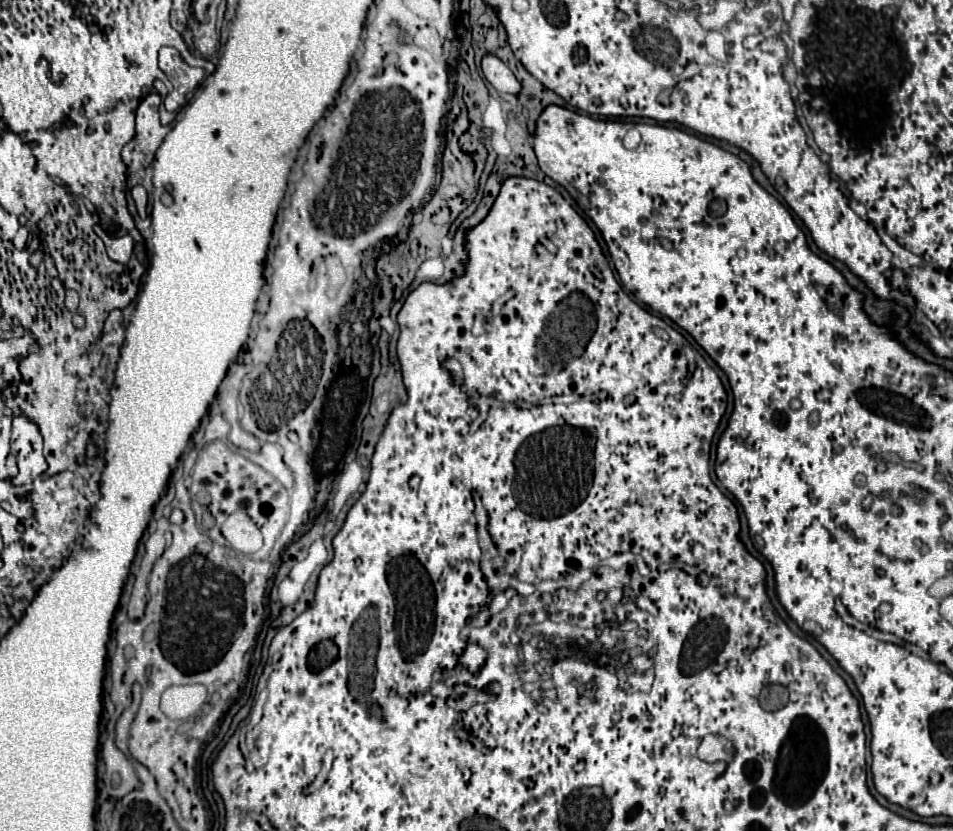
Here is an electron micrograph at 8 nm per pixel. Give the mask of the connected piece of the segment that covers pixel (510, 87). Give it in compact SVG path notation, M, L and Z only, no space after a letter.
M486 54L482 58L482 70L484 70L484 76L486 80L502 94L512 94L512 96L518 96L522 86L520 82L516 80L516 76L512 74L512 70L498 58L498 56L492 56L492 54Z

